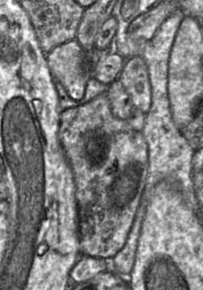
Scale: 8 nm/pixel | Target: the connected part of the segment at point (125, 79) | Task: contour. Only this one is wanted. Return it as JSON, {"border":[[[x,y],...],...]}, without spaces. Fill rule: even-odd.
{"border":[[[140,56],[126,59],[118,80],[130,95],[133,106],[146,114],[151,105],[151,86],[145,61]]]}

